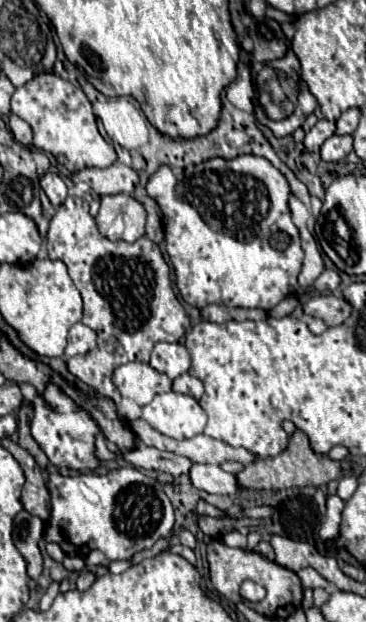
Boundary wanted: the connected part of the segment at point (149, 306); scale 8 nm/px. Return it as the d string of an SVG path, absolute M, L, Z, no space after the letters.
M67 197L59 205L55 217L51 219L49 233L47 233L47 253L49 253L49 259L63 261L67 265L69 277L73 279L73 283L77 285L77 289L81 291L81 297L83 297L85 309L83 309L83 321L81 323L89 325L99 335L97 337L97 349L89 351L83 357L75 355L75 357L67 359L65 361L67 369L77 379L81 379L85 385L93 387L101 397L107 397L107 399L115 401L115 405L121 405L121 395L119 395L119 391L111 379L113 371L119 365L125 365L129 361L149 363L149 355L151 355L151 349L155 343L179 341L189 327L189 317L171 289L169 267L161 255L161 249L159 249L159 245L155 245L147 237L141 237L135 243L107 241L97 231L95 219L89 213L89 203L81 197Z

